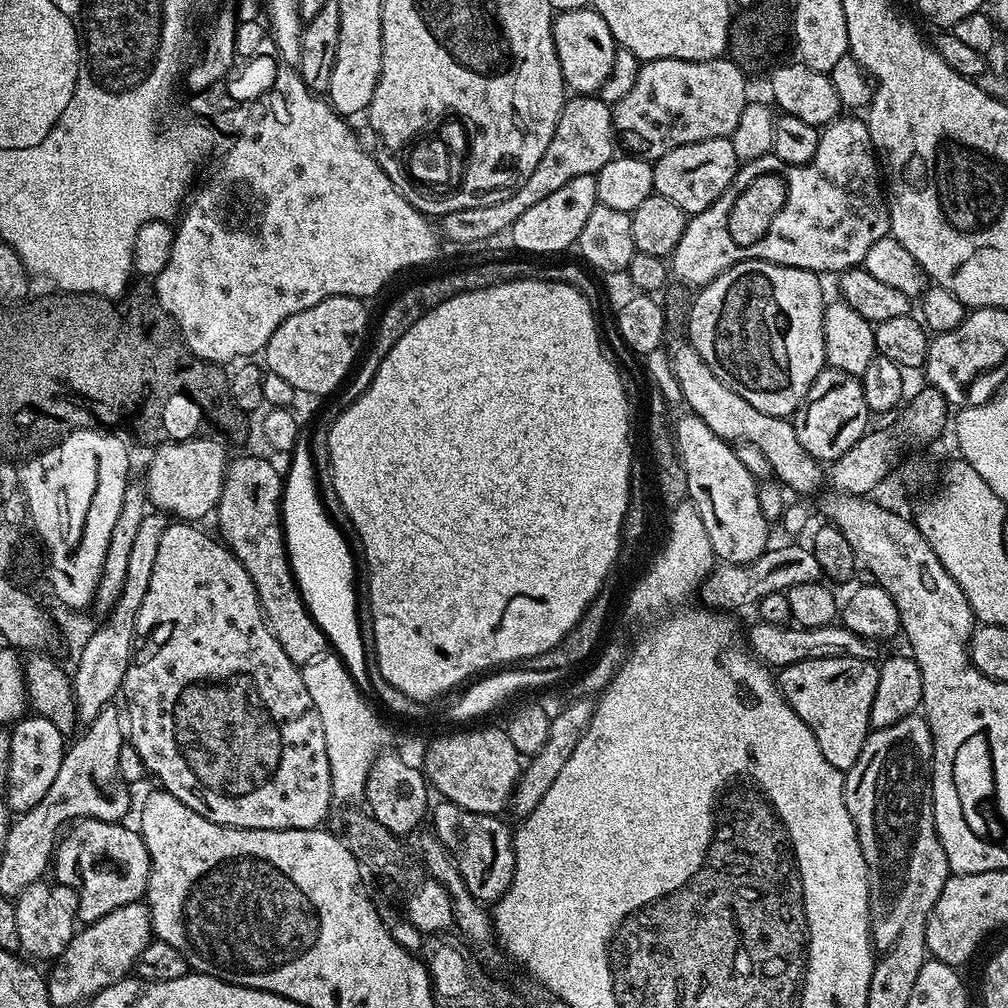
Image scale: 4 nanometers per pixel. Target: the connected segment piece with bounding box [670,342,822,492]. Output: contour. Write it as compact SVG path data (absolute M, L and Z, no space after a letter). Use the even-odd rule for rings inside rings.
M691 342L683 343L670 348L670 355L674 378L678 378L680 386L680 400L688 403L687 411L702 418L702 422L706 422L706 426L710 426L710 430L714 430L718 438L736 444L758 446L758 450L762 450L762 454L766 454L770 461L772 476L785 489L812 492L819 486L820 480L822 484L821 465L805 450L802 442L798 442L795 423L782 416L771 416L762 414L762 410L754 410L754 406L750 406L750 402L742 398L742 394L734 394L734 390L730 390L730 386L726 386L722 378L718 378L718 374L710 370L710 366L706 366L702 354L694 350Z

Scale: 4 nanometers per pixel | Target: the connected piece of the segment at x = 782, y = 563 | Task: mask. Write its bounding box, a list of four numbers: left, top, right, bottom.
[698,544,822,610]

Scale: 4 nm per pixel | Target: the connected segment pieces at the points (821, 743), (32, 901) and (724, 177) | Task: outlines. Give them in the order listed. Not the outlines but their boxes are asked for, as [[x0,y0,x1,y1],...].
[[778,658,879,774],[14,881,79,960],[652,136,741,214]]

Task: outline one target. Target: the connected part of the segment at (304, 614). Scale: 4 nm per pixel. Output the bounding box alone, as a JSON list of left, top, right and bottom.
[214,456,326,666]

